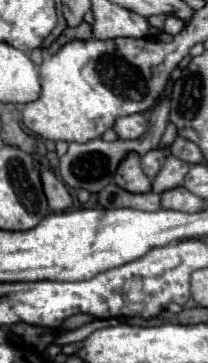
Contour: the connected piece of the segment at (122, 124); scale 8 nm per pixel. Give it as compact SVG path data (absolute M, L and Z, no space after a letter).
M128 115L118 119L118 123L114 123L114 131L118 133L120 139L138 139L144 135L148 127L148 121L144 115Z

